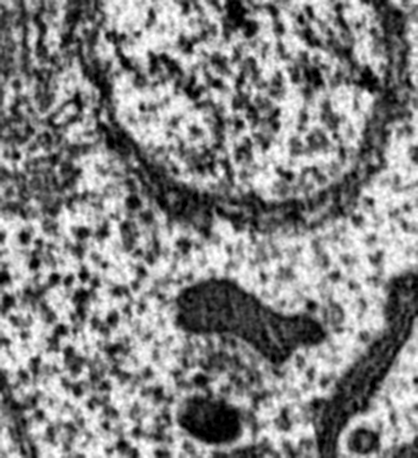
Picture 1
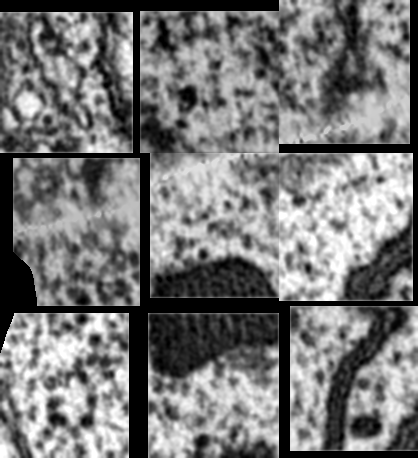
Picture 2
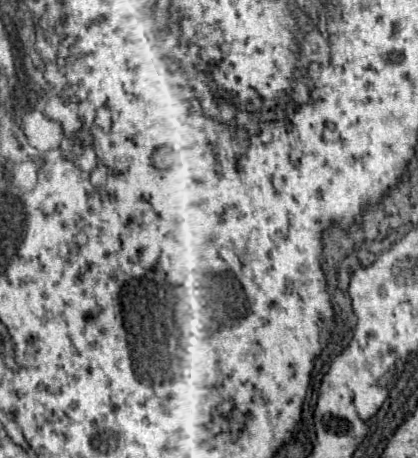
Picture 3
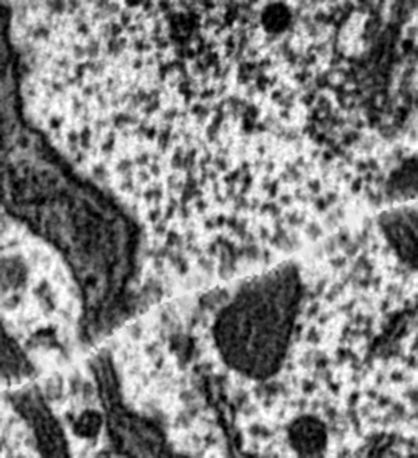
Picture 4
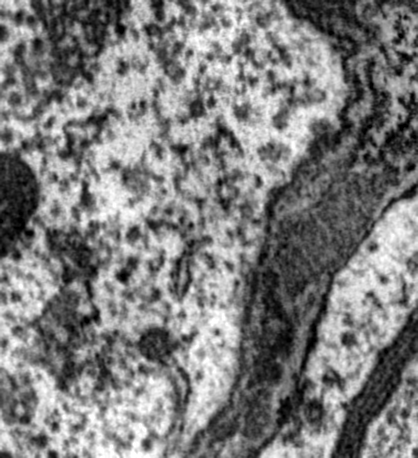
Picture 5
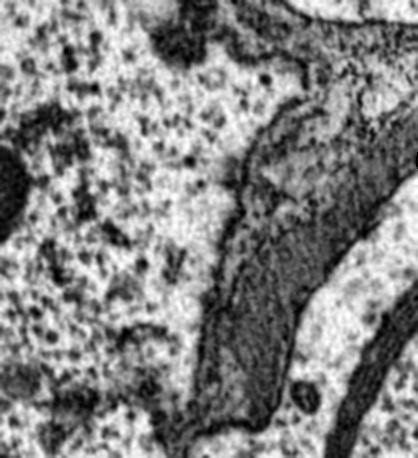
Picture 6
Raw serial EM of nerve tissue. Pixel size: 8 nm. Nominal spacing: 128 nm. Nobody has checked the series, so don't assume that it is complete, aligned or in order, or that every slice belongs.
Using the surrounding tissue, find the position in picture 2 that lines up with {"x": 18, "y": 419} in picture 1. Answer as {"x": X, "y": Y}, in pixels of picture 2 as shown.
{"x": 12, "y": 424}

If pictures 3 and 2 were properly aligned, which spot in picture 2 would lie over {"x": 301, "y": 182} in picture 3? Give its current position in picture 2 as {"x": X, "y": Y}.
{"x": 301, "y": 180}

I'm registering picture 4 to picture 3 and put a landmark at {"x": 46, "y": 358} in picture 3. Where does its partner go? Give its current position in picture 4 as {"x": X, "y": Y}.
{"x": 367, "y": 354}

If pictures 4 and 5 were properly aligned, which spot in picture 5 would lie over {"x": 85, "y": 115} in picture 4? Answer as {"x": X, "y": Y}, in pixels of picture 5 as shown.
{"x": 337, "y": 117}

